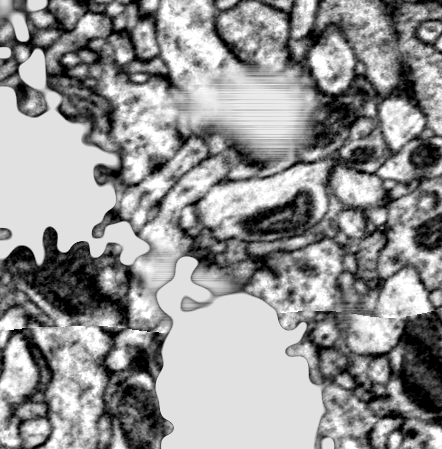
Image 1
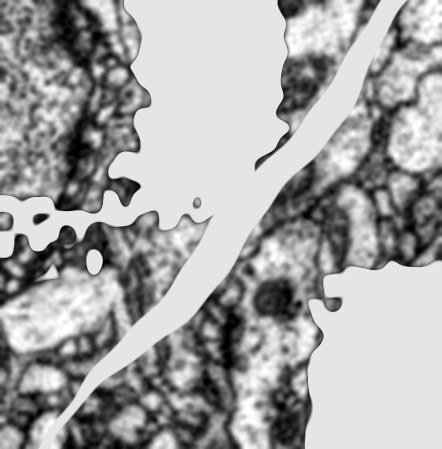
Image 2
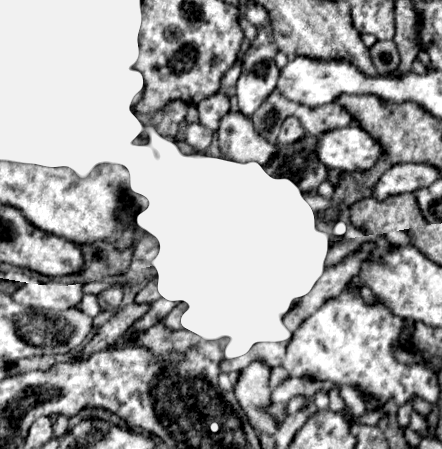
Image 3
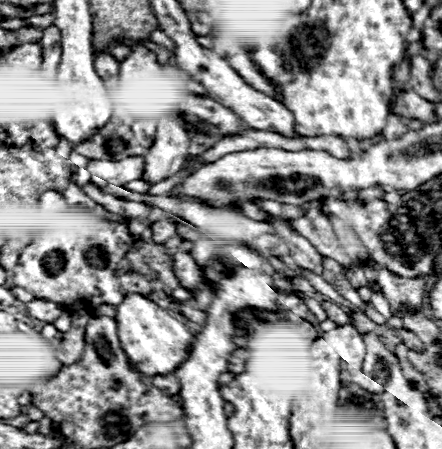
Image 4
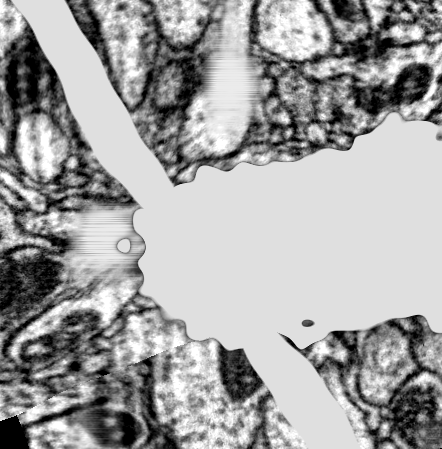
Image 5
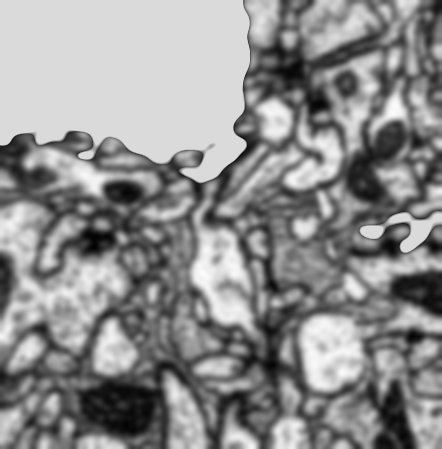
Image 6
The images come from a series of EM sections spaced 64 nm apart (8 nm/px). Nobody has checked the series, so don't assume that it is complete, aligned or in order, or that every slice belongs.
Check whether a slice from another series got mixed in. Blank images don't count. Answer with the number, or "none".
2

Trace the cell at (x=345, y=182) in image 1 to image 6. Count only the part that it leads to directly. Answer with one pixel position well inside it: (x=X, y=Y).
(x=275, y=118)

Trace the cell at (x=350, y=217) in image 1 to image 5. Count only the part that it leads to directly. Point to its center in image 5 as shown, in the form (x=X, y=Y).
(x=315, y=133)

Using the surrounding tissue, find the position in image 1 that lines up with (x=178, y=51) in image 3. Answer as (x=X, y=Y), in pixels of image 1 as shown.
(x=439, y=239)

